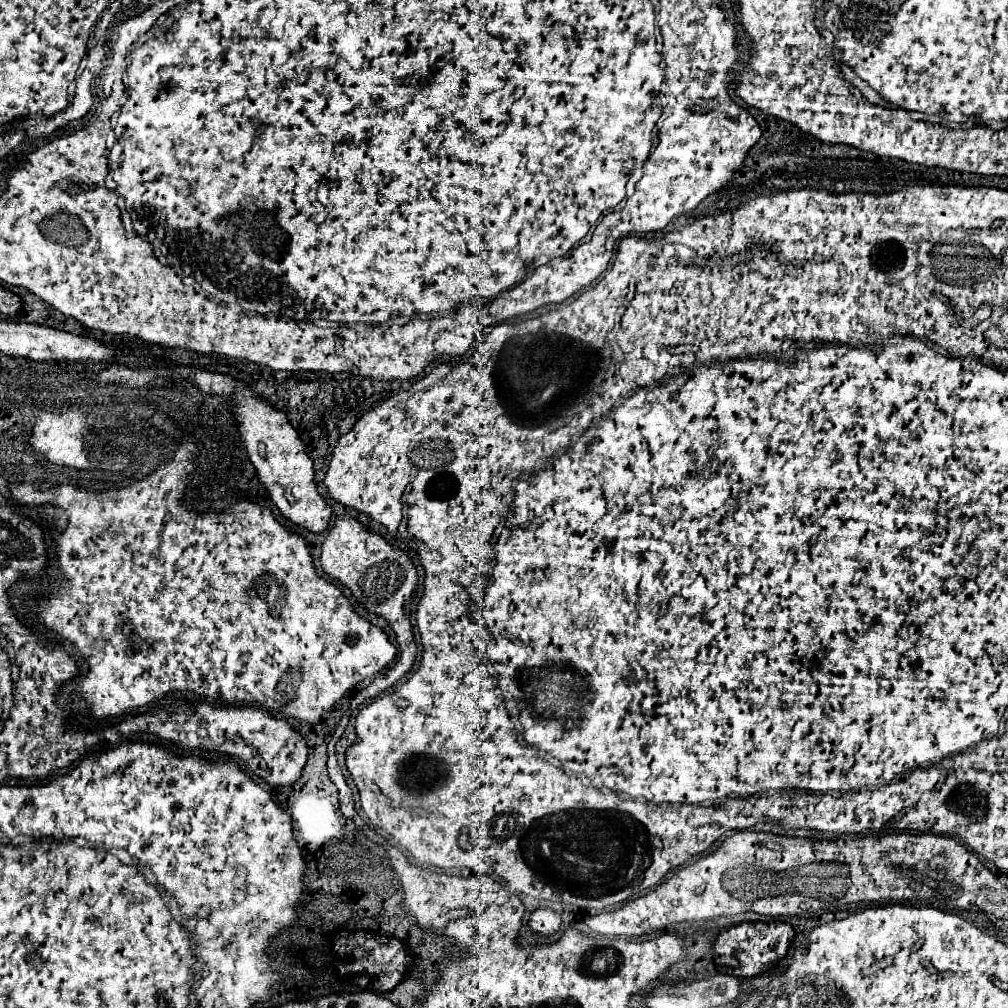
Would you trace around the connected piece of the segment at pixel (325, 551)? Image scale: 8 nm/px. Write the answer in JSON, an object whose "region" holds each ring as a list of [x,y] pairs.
{"region":[[[343,516],[335,522],[335,526],[329,530],[329,534],[323,542],[321,568],[333,580],[339,580],[341,584],[345,584],[351,590],[351,594],[355,596],[355,600],[369,614],[383,616],[389,622],[391,630],[395,632],[395,638],[399,644],[397,662],[385,674],[381,674],[371,686],[367,686],[365,690],[357,691],[352,696],[354,698],[351,699],[350,705],[351,708],[355,708],[361,702],[361,698],[375,698],[385,688],[399,682],[413,666],[413,660],[417,654],[417,644],[413,638],[413,628],[411,628],[409,618],[411,618],[411,604],[413,604],[415,590],[417,590],[417,570],[405,552],[393,548],[379,534],[369,532],[357,520],[347,518],[347,516]]]}

